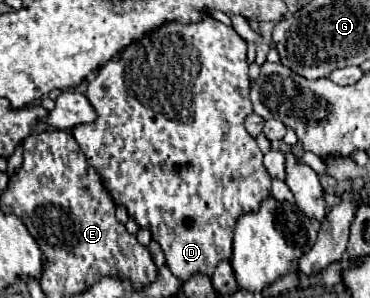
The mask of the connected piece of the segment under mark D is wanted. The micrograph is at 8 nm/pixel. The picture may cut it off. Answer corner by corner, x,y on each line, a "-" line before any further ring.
203,18
199,22
191,22
191,24
181,24
177,20
167,22
167,28
155,28
151,32
147,32
143,38
135,40
133,44
129,44
127,48
123,48
117,56
117,60
109,60
107,64
103,64
95,78
89,82
87,88
87,98
91,102
91,106
97,112
97,120
91,124
79,124
71,130
73,138
77,140
77,144
81,146
83,154
87,156
89,164
99,172
99,176
105,182
105,188
111,192
115,204
125,204
129,216
133,216
137,220
137,224
141,228
149,228
153,234
153,240
157,240
165,252
167,258
167,266
171,268
171,272
181,280
187,282
193,274
207,274
211,276
215,266
221,260
229,260
231,258
231,234
235,228
235,222
241,214
245,212
253,212
259,208
259,202
263,198
269,196
271,190
271,176
263,166
263,152
259,150
255,138
251,138
251,134
247,134
243,122
245,116
253,112
251,102
249,102
249,62
247,62
247,44
245,40
233,30
233,26
225,26
221,22
217,22
215,18

